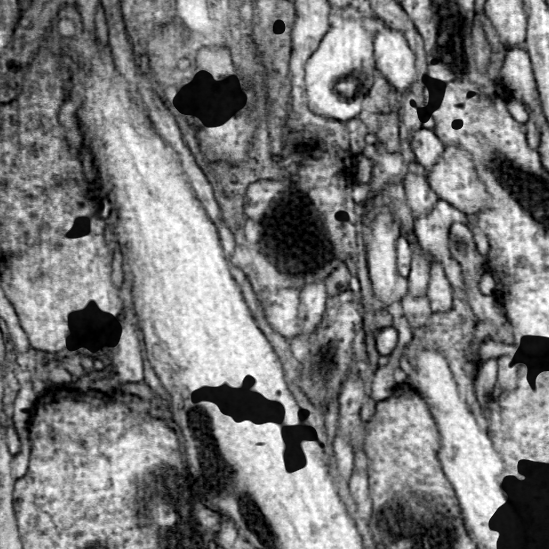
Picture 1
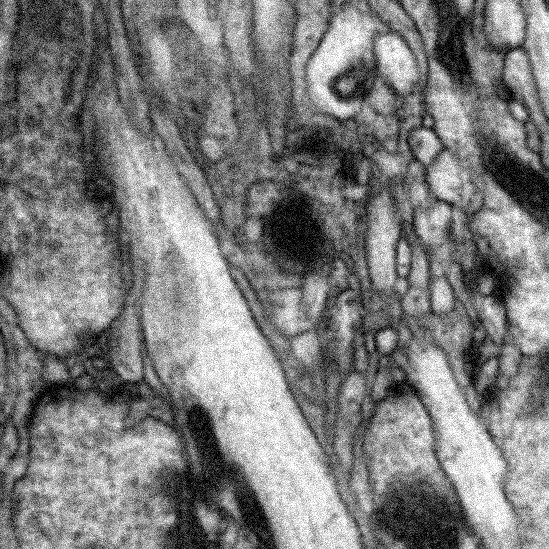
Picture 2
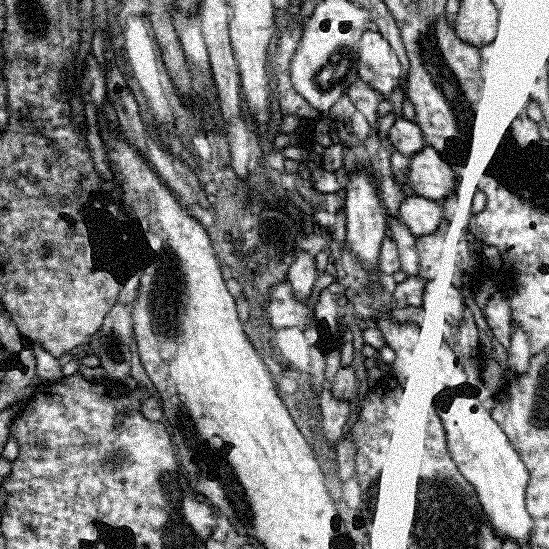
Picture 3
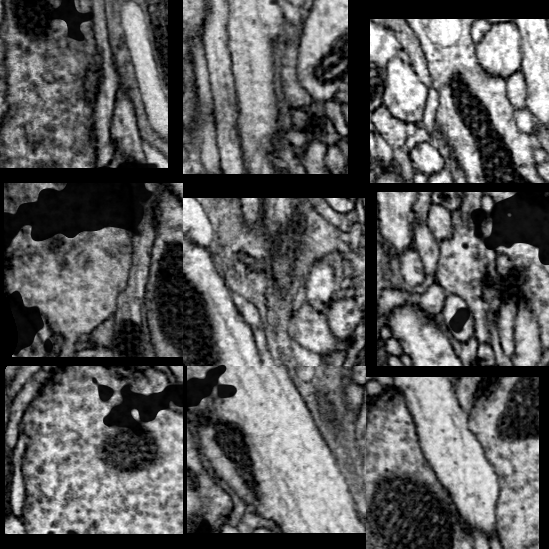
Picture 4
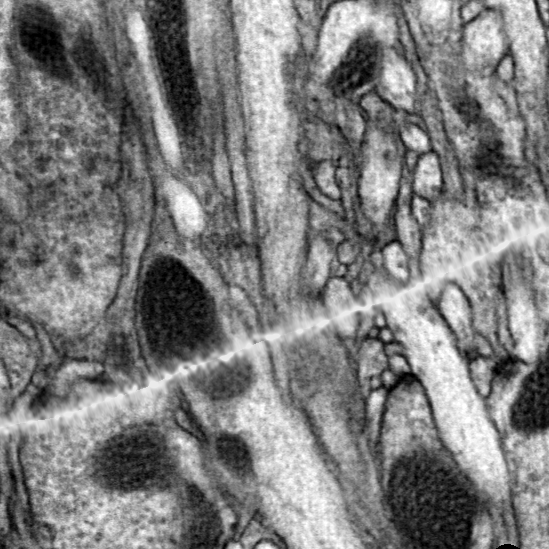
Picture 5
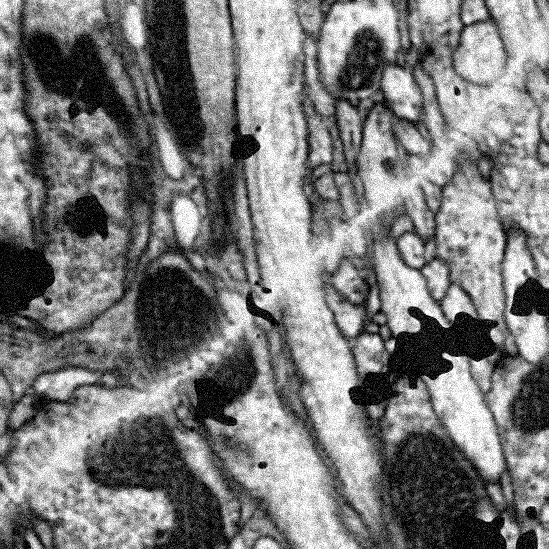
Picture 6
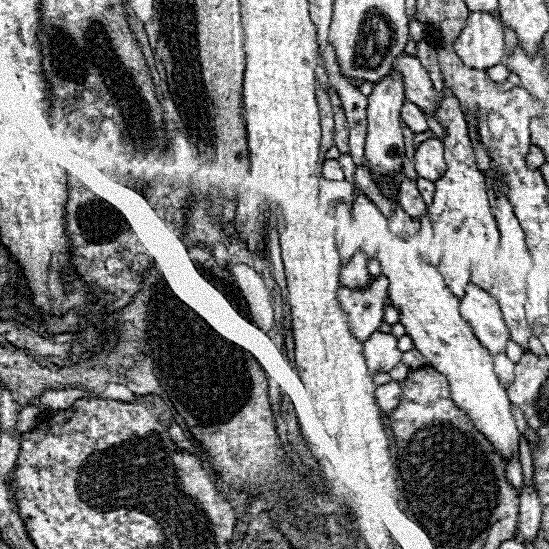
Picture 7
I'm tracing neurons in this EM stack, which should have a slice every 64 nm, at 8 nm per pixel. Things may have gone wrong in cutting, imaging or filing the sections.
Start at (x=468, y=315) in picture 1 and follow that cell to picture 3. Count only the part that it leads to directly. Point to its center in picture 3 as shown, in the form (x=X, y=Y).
(x=463, y=341)

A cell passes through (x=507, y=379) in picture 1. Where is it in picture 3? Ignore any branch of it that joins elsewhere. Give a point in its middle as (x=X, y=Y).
(x=519, y=355)

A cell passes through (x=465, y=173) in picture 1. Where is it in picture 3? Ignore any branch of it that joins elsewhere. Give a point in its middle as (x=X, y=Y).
(x=433, y=177)

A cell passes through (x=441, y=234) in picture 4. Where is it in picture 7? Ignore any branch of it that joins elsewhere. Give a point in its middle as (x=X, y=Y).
(x=426, y=188)

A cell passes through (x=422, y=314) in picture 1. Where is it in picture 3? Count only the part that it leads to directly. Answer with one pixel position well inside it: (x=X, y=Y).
(x=409, y=295)

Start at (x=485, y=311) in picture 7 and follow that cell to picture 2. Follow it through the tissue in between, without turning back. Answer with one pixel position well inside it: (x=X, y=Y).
(x=443, y=300)

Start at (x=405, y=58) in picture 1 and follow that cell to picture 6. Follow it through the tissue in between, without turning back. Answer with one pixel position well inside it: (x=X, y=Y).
(x=401, y=90)

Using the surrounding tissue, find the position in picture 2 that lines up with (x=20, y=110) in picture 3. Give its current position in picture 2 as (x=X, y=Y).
(x=30, y=113)

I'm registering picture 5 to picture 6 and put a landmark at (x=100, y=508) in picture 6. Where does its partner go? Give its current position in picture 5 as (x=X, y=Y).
(x=100, y=512)

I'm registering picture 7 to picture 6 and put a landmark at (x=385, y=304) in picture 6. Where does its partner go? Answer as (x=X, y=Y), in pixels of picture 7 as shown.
(x=399, y=303)

